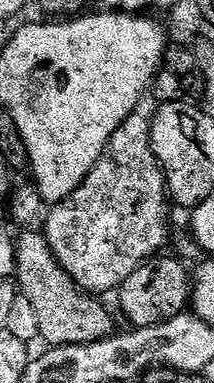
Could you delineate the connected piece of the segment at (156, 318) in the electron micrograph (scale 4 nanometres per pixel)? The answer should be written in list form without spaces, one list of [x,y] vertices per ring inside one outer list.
[[[166,256],[151,257],[143,265],[136,267],[136,271],[132,271],[132,275],[128,275],[128,279],[124,279],[124,283],[116,290],[118,305],[122,308],[123,315],[131,321],[129,324],[133,328],[143,329],[168,323],[168,319],[176,319],[176,315],[187,312],[191,304],[191,270],[186,270],[177,256]]]

